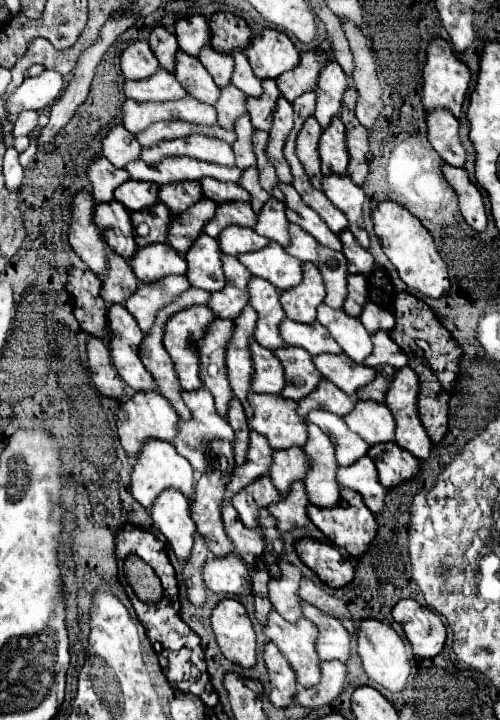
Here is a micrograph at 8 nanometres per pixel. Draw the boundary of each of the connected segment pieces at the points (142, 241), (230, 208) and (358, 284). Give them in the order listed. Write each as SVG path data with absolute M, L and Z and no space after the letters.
M159 201L153 203L153 207L147 207L145 211L131 211L131 223L133 227L137 227L139 223L147 223L149 225L149 233L147 235L135 235L135 243L139 247L145 247L149 243L165 243L167 241L167 229L169 229L169 209Z
M229 201L229 203L217 205L215 217L205 223L205 233L209 237L217 237L221 229L225 229L227 225L253 227L255 221L257 221L257 215L247 201Z
M347 275L347 299L343 311L351 317L359 317L367 297L367 281L363 275Z

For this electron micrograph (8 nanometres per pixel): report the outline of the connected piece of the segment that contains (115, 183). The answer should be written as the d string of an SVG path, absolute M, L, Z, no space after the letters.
M93 157L87 167L87 179L91 183L91 195L97 203L113 201L113 191L129 179L125 169L113 167L105 157Z

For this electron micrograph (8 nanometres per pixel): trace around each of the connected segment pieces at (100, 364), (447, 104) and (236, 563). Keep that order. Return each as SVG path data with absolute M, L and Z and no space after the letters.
M91 337L87 341L87 359L89 359L89 371L95 387L105 397L119 399L123 395L123 381L109 359L109 347L105 345L105 341Z
M433 39L427 45L427 61L425 61L425 67L423 67L423 91L421 91L423 107L425 109L445 107L455 117L459 117L465 93L469 89L469 81L471 81L471 73L469 73L467 65L455 57L451 45L445 39Z
M235 553L207 559L207 563L203 565L203 581L205 587L213 593L231 597L251 593L251 571Z

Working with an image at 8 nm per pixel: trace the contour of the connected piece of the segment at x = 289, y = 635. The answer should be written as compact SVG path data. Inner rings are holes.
M269 611L267 623L263 625L263 633L285 655L301 687L313 687L313 683L321 679L319 659L315 651L317 627L313 627L309 619L301 617L295 623L289 623L281 619L277 611Z

